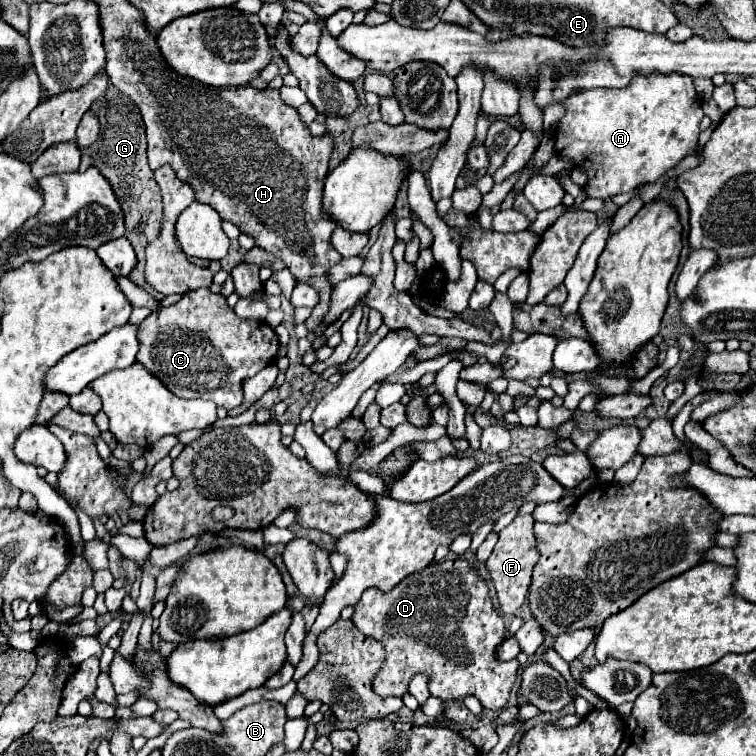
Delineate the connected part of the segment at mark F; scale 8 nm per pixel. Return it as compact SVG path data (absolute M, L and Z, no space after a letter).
M530 514L516 516L514 522L500 532L500 538L494 546L494 552L492 552L490 560L486 562L492 584L494 584L496 594L498 594L500 614L504 614L504 616L516 616L518 614L518 610L524 604L524 598L528 594L528 586L530 586L530 580L532 580L532 570L534 570L538 558L540 558L540 552L536 548L534 518Z

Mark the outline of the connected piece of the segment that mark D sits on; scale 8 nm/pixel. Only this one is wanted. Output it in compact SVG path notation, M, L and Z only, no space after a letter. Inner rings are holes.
M446 560L438 564L430 564L428 568L410 574L388 594L368 588L358 604L354 606L352 622L370 638L384 642L386 646L386 662L372 688L380 696L404 696L408 692L408 684L416 674L424 674L428 678L428 690L432 696L444 700L462 700L466 694L474 694L484 708L502 710L508 702L510 688L516 680L518 660L500 662L496 660L496 648L506 638L506 628L502 616L494 610L492 600L488 596L488 586L476 574L476 570L466 560Z

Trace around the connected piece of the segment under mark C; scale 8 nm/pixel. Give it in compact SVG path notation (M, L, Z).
M198 288L186 292L180 302L162 308L160 312L152 312L140 328L140 350L136 360L140 360L154 376L158 376L170 392L180 398L204 398L212 400L216 406L224 406L226 410L240 406L242 402L242 386L244 380L258 374L264 366L276 360L278 356L278 336L266 322L242 320L234 314L234 310L226 304L226 298L220 294L212 294L208 288Z

